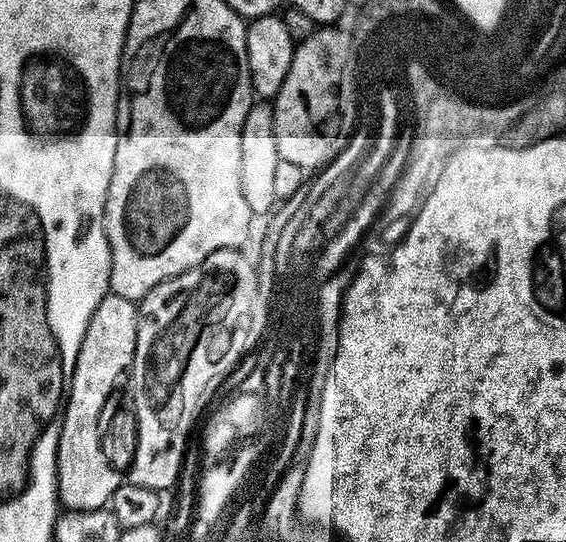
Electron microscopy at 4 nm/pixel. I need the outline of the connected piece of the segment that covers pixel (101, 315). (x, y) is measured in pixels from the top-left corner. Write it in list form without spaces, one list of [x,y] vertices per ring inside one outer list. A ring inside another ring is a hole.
[[[107,293],[104,300],[92,312],[92,320],[88,320],[88,328],[84,340],[80,344],[80,352],[76,356],[74,377],[70,380],[68,397],[60,415],[60,444],[58,445],[58,501],[66,510],[101,510],[114,497],[124,484],[123,471],[113,470],[100,453],[100,427],[103,425],[101,413],[108,404],[108,396],[112,390],[121,387],[127,381],[136,356],[136,324],[138,308],[124,296]]]

